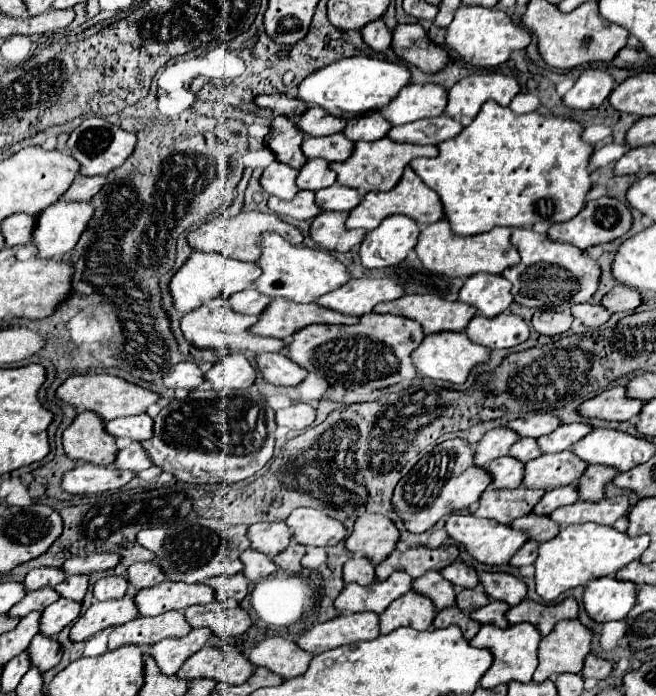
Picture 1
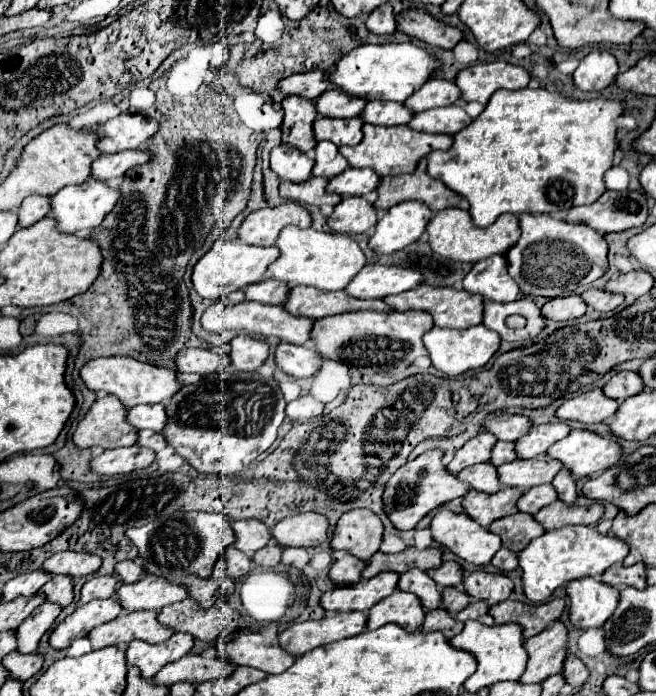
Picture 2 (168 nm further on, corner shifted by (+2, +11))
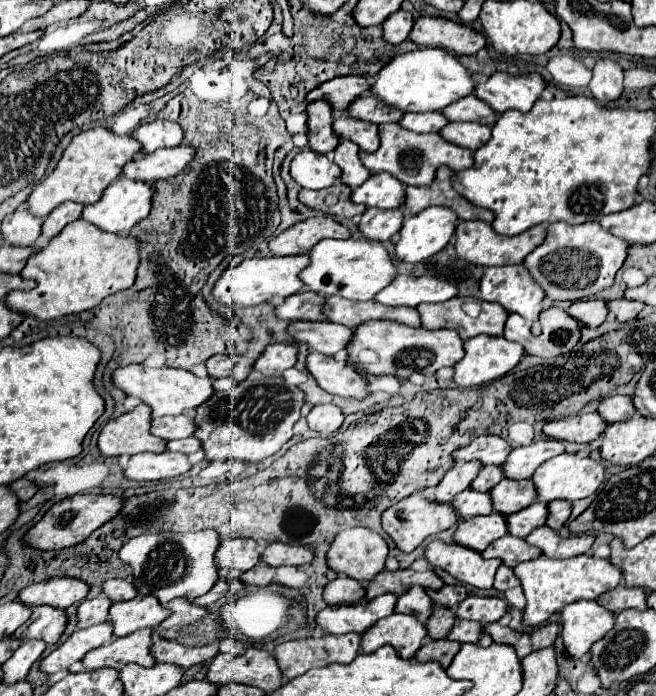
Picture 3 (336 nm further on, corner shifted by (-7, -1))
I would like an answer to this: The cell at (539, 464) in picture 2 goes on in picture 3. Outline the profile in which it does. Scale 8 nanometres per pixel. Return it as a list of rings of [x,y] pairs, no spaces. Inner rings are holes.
[[[503,478],[495,488],[489,490],[491,502],[493,502],[493,510],[509,516],[515,514],[527,506],[531,506],[535,502],[535,494],[533,492],[533,484],[531,480],[507,480]]]

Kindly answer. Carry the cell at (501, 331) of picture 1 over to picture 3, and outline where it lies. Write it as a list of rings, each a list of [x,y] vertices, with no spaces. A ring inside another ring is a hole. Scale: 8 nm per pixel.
[[[549,308],[549,310],[543,310],[541,316],[531,322],[531,320],[525,320],[523,316],[519,314],[509,314],[509,320],[505,324],[505,332],[503,336],[507,340],[513,340],[513,342],[519,342],[527,354],[533,354],[533,356],[541,356],[541,358],[555,358],[555,356],[561,356],[561,354],[567,354],[571,352],[577,342],[581,340],[581,322],[575,320],[573,316],[567,314],[567,310],[561,310],[561,308]]]

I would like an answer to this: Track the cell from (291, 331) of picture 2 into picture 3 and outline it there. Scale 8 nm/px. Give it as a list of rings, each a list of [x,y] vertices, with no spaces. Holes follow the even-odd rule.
[[[293,322],[289,334],[299,344],[307,344],[321,354],[333,356],[347,348],[353,338],[353,328],[335,322]]]

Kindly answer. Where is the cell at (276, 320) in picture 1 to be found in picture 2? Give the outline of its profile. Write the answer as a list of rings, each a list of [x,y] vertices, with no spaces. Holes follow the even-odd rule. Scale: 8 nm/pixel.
[[[294,286],[288,290],[288,298],[284,302],[284,310],[292,316],[306,316],[306,318],[324,318],[324,316],[334,316],[334,314],[344,314],[344,312],[356,312],[356,310],[380,310],[380,312],[388,312],[392,308],[386,308],[386,304],[382,300],[356,300],[348,294],[344,294],[344,290],[340,292],[324,292],[324,290],[316,290],[316,288],[308,288],[308,286]]]

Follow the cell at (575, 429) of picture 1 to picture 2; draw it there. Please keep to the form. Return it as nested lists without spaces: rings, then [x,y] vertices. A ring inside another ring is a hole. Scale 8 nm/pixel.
[[[554,422],[554,424],[536,424],[526,436],[516,440],[516,452],[518,458],[534,458],[538,454],[544,454],[548,446],[558,442],[560,438],[570,434],[570,426],[566,422]]]

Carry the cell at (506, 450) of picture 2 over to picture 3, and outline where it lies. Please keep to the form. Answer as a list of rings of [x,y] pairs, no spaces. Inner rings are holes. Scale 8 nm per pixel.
[[[499,466],[481,468],[469,488],[477,490],[477,492],[489,492],[489,488],[493,488],[497,482],[501,482],[501,478],[503,478],[503,472]]]

